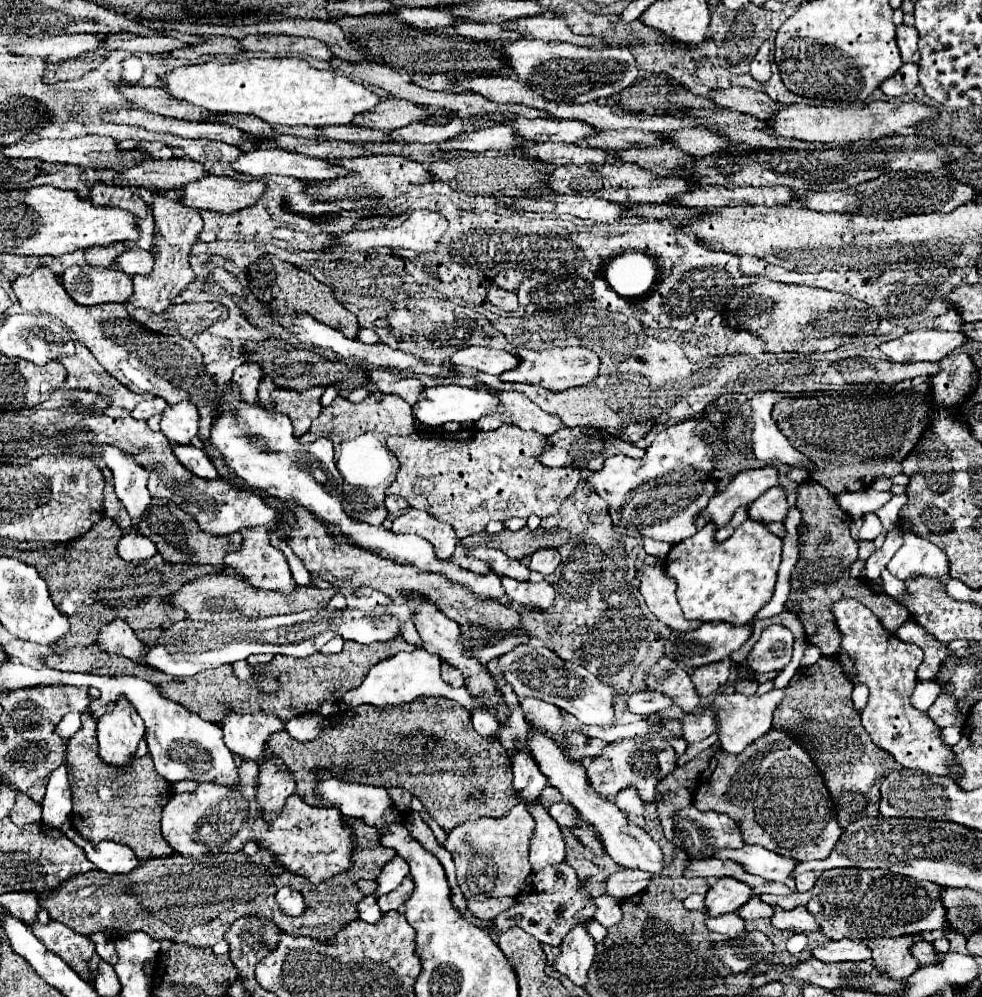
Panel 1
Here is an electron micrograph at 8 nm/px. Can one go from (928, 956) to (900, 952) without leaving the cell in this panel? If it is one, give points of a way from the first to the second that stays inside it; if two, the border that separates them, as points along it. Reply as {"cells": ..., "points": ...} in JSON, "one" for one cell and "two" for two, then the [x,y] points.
{"cells":"two","points":[[919,968],[917,959],[914,957],[914,955],[911,954],[911,946],[917,940],[923,940]]}

